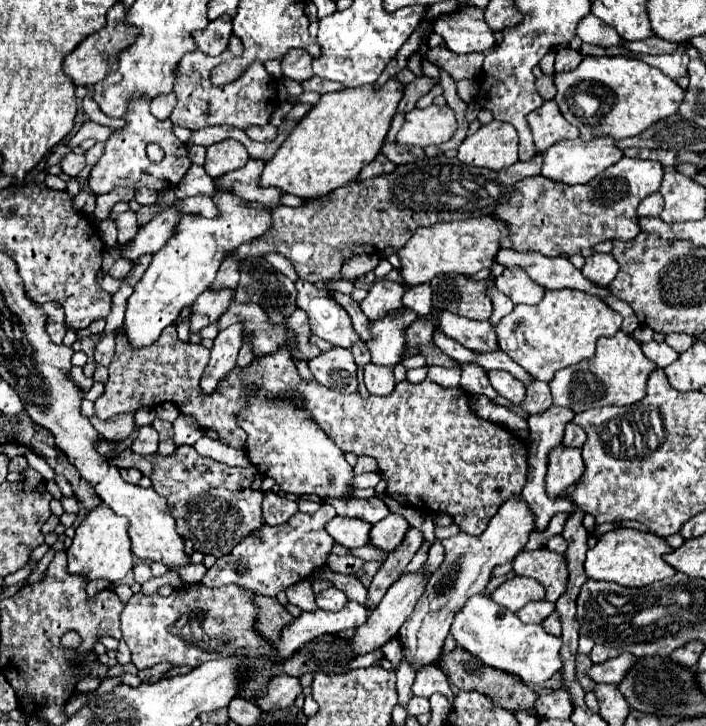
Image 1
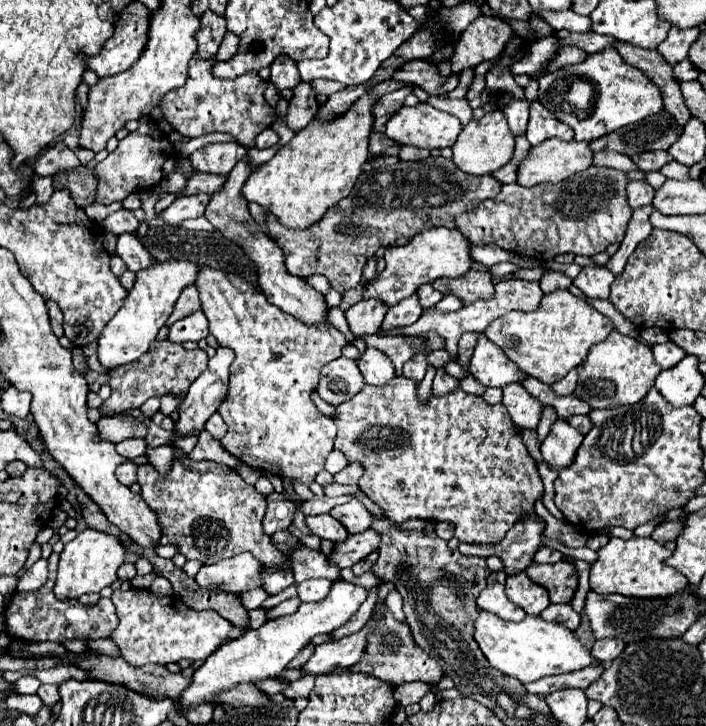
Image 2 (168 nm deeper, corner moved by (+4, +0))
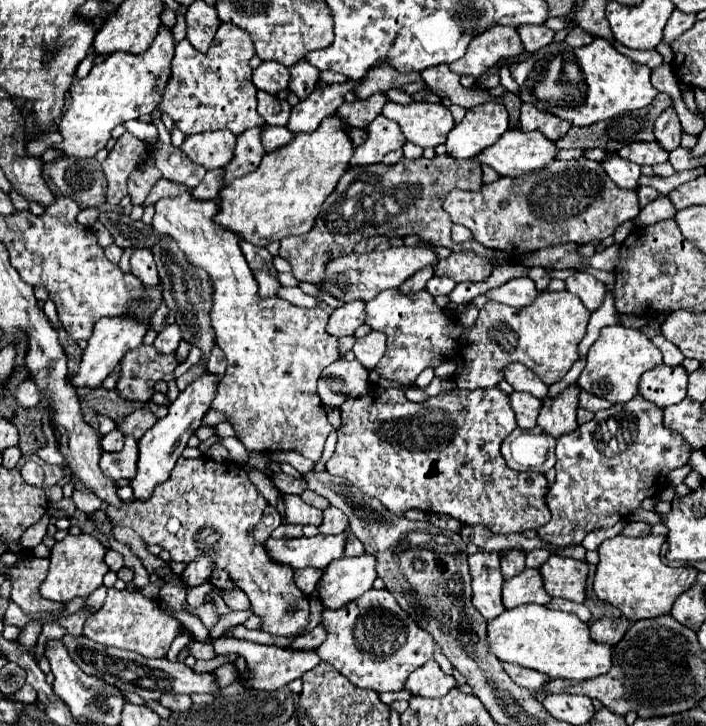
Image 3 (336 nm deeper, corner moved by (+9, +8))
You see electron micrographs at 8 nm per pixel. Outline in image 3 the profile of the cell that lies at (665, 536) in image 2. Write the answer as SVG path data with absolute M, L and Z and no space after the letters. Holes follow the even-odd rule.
M636 521L636 523L626 523L626 527L622 529L622 535L628 535L628 537L640 537L640 535L648 535L652 529L650 523L644 523L644 521Z

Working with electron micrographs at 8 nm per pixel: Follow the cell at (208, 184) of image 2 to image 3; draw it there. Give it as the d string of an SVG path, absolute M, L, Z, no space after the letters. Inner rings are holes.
M158 179L156 185L152 187L150 195L146 197L144 207L150 205L150 203L160 201L160 199L164 199L164 197L176 197L176 195L180 195L180 193L184 193L184 191L188 191L188 187L182 185L182 183L174 183L174 181L168 181L168 179Z

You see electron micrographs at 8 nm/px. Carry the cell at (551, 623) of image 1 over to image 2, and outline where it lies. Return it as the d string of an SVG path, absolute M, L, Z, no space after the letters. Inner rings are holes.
M549 605L543 613L541 613L543 619L549 619L549 621L555 621L555 623L561 623L565 627L569 627L571 631L579 629L581 625L581 615L577 611L573 611L571 605Z

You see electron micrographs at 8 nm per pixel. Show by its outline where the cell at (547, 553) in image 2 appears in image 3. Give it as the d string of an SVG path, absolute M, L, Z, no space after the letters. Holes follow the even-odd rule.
M534 549L534 551L530 551L530 553L526 555L526 567L538 569L548 557L550 557L550 551L546 551L546 549Z

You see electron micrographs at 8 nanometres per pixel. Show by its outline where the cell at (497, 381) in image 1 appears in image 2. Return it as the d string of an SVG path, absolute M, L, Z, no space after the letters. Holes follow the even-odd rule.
M511 383L503 387L503 405L507 407L513 423L521 429L537 429L543 405L533 399L523 385Z

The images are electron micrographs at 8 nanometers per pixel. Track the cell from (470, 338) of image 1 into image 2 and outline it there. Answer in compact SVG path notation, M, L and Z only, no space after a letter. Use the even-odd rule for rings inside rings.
M479 337L469 361L469 373L485 387L505 387L509 383L521 383L527 377L515 363L505 359L499 347L493 347L483 337Z

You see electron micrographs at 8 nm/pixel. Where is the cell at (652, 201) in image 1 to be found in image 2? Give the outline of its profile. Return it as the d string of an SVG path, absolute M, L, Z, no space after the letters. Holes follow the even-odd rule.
M629 181L627 185L627 201L633 209L649 205L655 197L655 189L647 181Z

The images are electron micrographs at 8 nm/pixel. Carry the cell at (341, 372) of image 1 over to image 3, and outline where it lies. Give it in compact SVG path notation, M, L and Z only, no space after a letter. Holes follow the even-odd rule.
M338 359L328 365L318 379L318 395L322 403L340 407L346 399L368 391L368 371L360 361Z

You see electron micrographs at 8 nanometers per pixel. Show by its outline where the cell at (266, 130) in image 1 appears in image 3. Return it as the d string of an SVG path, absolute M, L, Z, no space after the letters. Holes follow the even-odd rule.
M266 125L260 133L260 139L262 139L262 145L266 151L274 151L292 139L292 131L288 131L288 127Z

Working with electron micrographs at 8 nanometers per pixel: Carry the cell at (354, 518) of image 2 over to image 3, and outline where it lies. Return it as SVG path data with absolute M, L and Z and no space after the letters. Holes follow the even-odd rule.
M334 505L326 507L324 509L324 523L320 525L320 533L338 535L338 533L344 533L346 529L348 529L348 517Z

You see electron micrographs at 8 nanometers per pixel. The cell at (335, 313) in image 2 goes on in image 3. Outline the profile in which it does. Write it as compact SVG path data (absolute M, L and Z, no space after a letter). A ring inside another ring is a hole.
M284 287L284 289L280 289L280 297L290 301L292 305L300 305L300 307L316 307L318 305L316 297L310 297L306 293L302 293L298 287Z

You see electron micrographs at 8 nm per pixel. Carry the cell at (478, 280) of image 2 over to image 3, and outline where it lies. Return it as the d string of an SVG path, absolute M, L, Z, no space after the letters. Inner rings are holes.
M452 253L448 259L442 259L436 263L436 275L438 277L450 277L456 283L460 281L486 281L492 273L492 263L486 257L480 257L476 253Z

